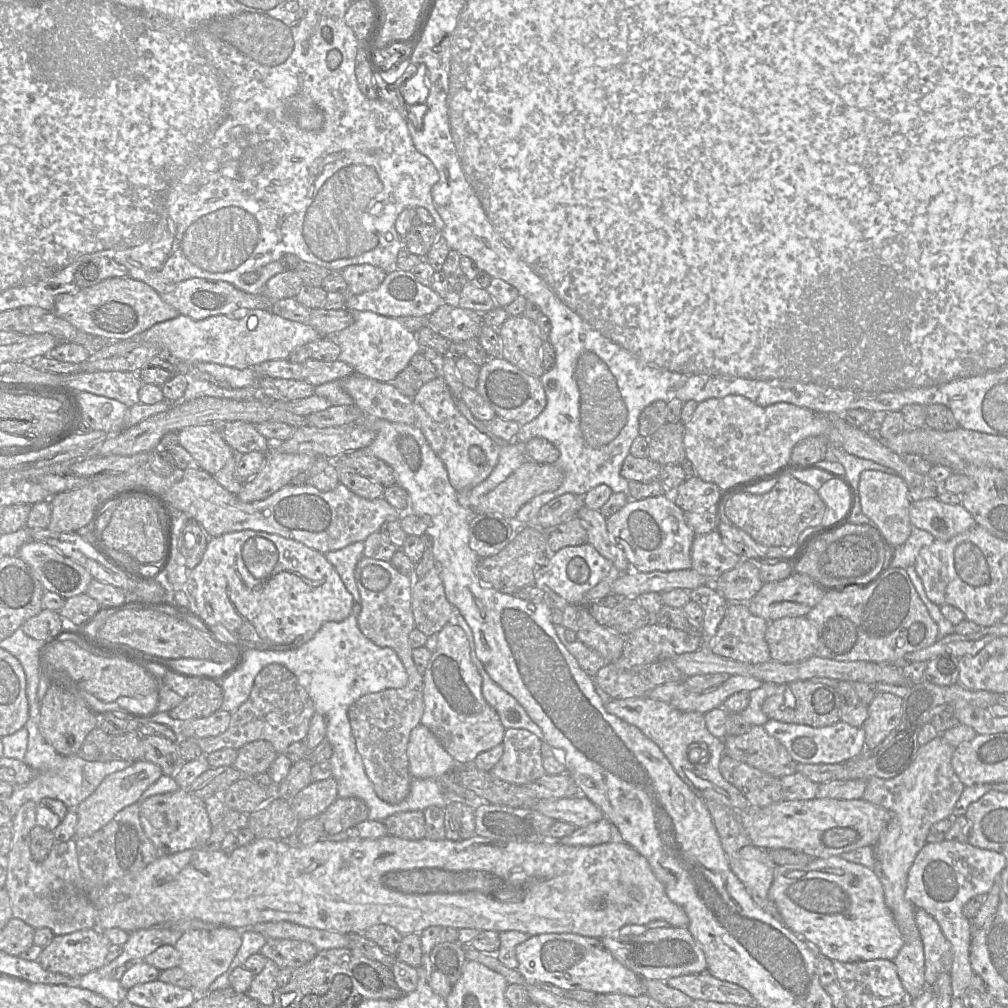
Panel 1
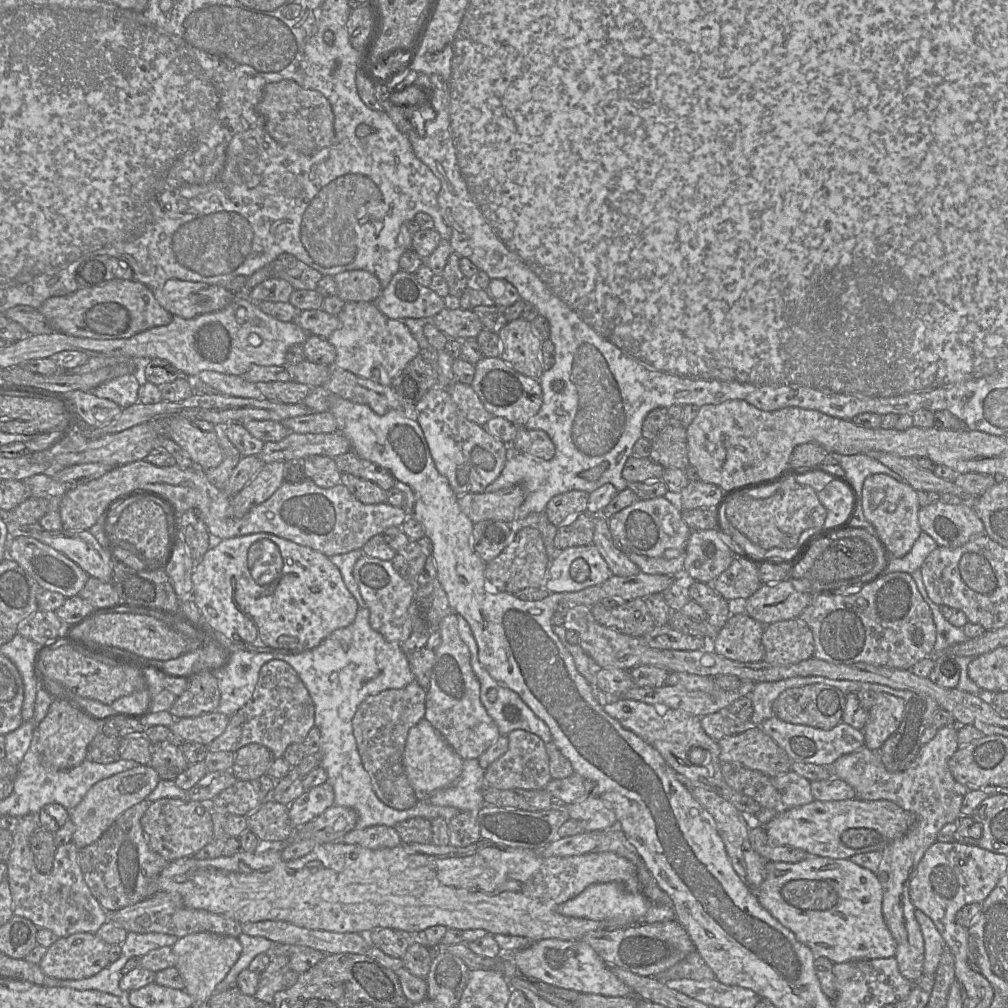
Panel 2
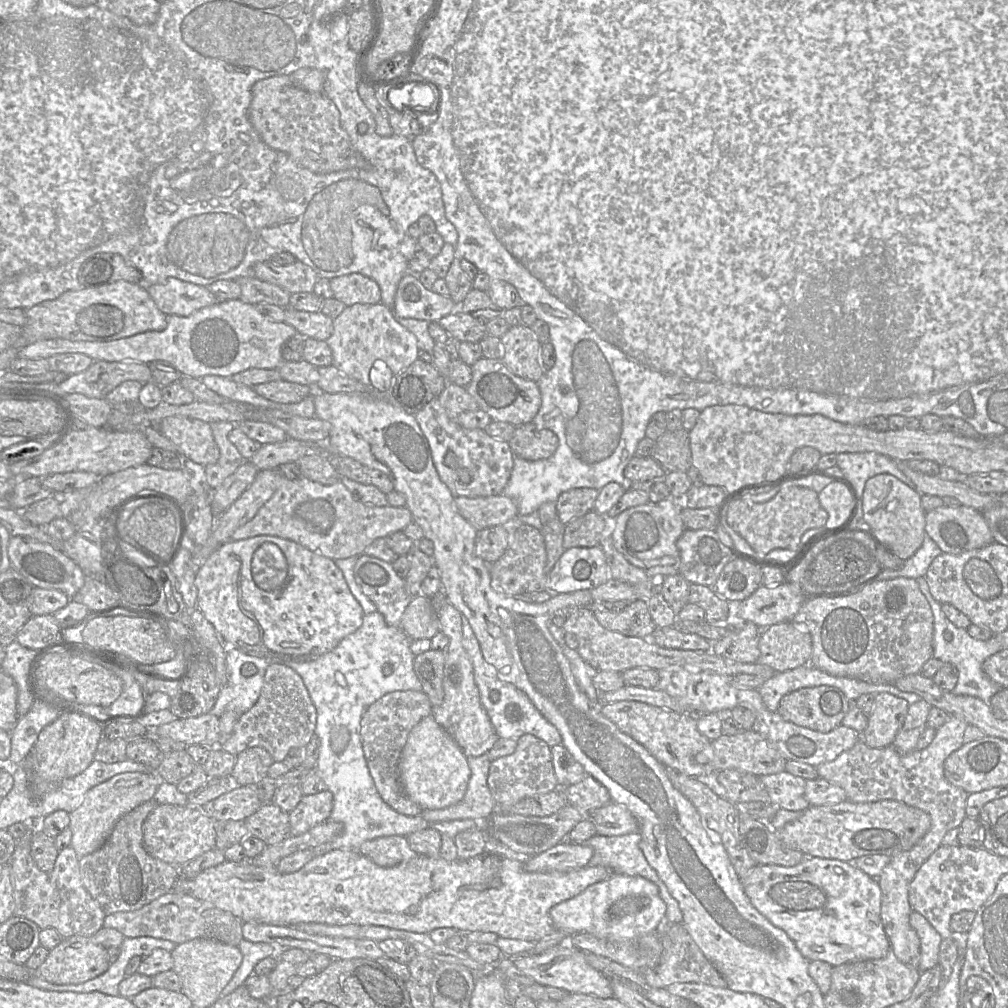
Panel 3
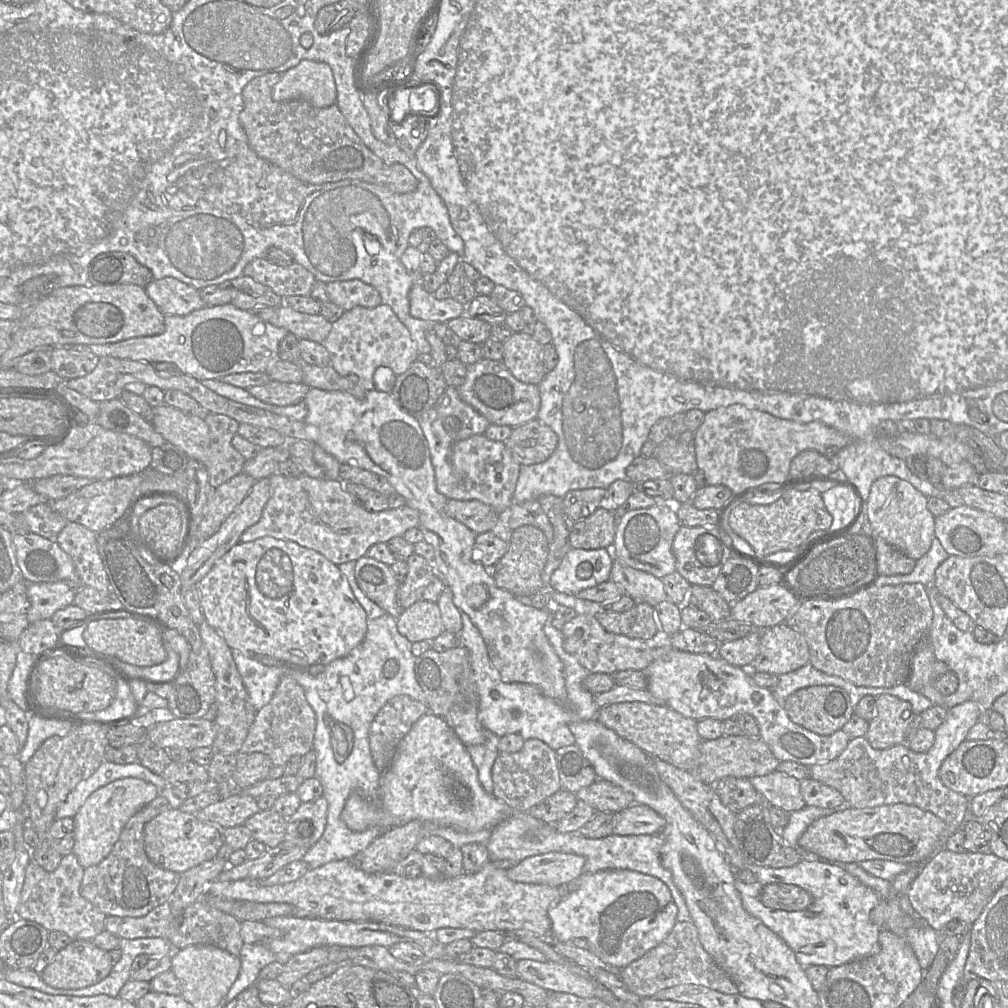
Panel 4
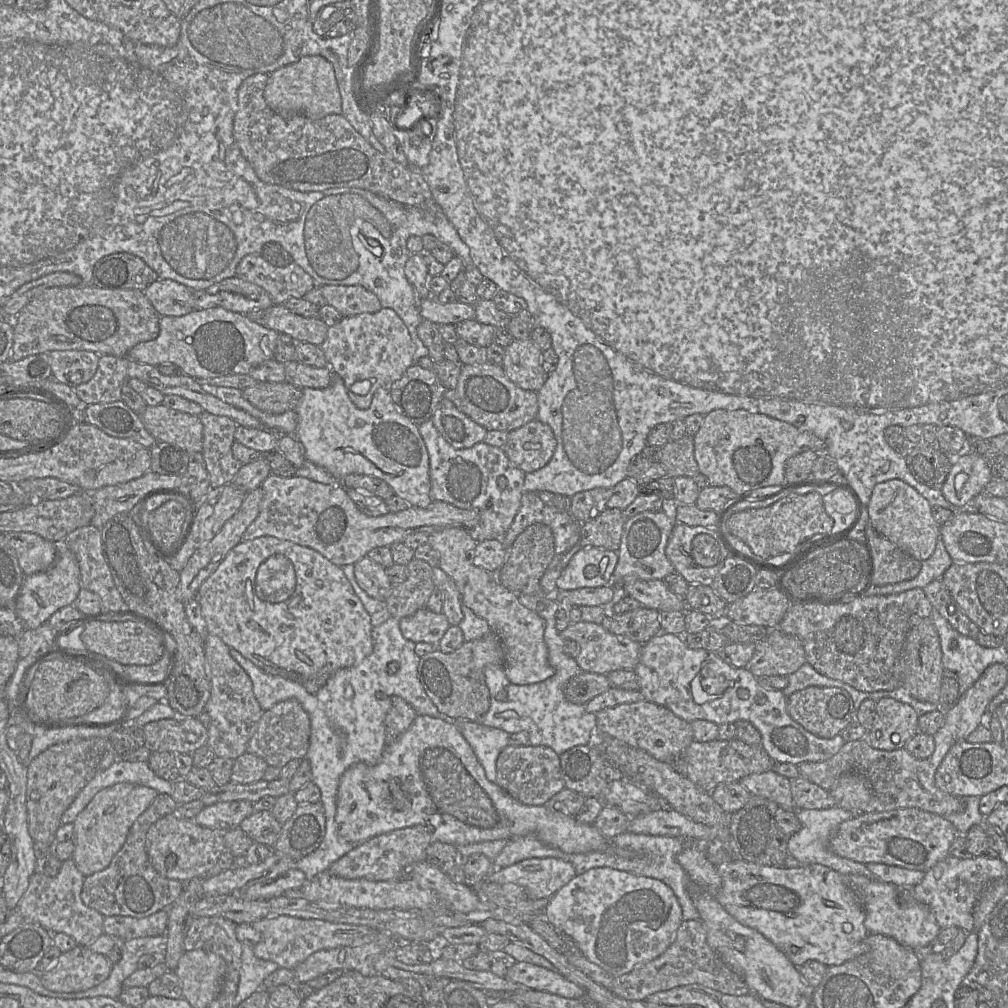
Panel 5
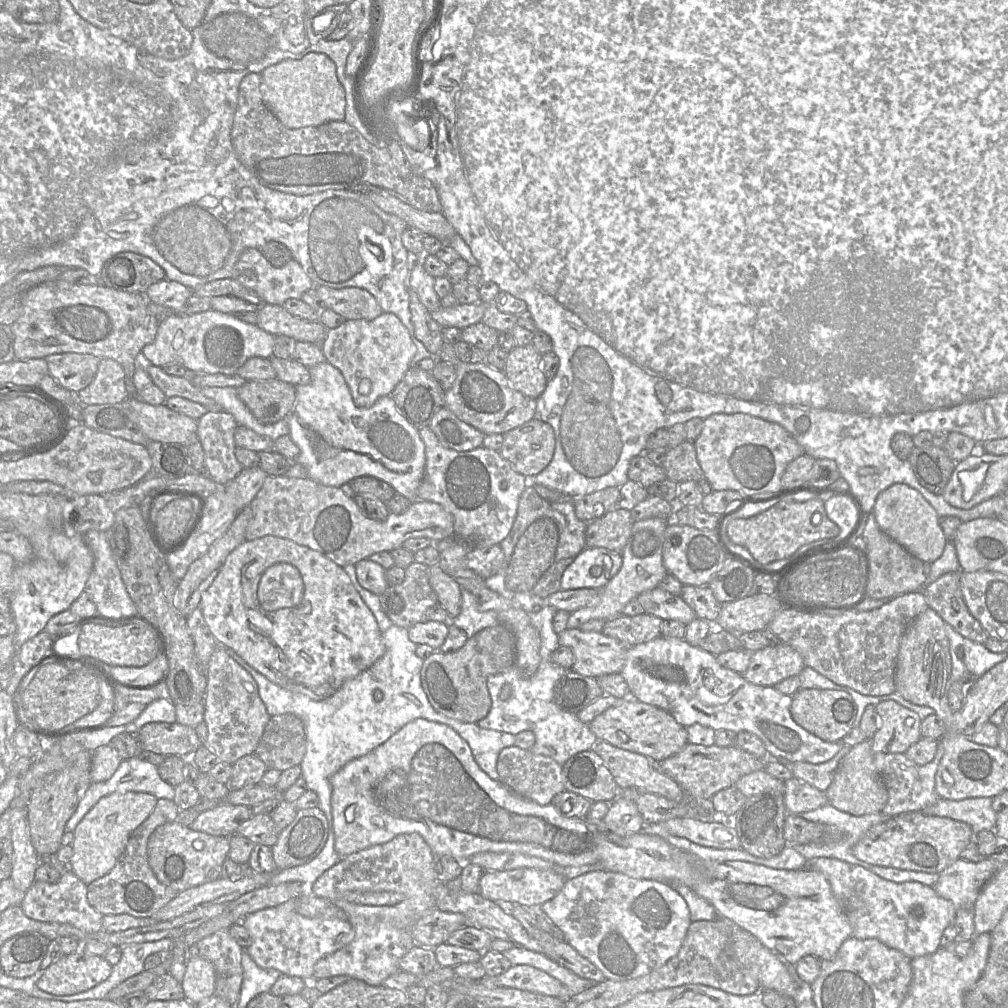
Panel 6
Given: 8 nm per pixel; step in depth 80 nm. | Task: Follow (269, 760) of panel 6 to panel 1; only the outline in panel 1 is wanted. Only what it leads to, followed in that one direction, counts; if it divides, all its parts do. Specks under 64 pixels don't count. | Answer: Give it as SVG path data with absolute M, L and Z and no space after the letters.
M273 663L258 673L249 698L232 713L226 731L217 736L188 740L195 740L204 755L223 748L238 750L252 741L265 740L270 742L280 755L285 753L290 744L305 740L314 714L314 703L299 684L297 677L285 666Z

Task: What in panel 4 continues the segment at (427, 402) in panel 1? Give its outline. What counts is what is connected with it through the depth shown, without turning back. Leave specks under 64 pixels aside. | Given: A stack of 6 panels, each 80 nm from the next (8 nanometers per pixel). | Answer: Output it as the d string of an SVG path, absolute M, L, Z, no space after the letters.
M433 407L418 420L429 447L430 459L435 472L436 488L448 500L478 500L491 506L498 514L511 507L521 465L512 457L504 442L493 441L484 434L464 440L454 440L445 431Z

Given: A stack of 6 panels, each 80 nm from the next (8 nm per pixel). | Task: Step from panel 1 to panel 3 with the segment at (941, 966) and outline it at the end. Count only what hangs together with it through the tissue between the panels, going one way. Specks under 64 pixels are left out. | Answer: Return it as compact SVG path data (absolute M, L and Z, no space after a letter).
M916 911L910 914L910 925L916 931L920 939L920 960L918 969L927 971L939 963L939 951L943 938L928 922L928 920Z

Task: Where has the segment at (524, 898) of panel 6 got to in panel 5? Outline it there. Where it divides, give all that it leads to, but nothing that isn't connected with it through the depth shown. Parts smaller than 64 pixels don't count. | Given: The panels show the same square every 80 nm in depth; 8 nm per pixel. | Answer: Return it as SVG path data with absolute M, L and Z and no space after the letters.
M555 857L530 858L511 866L493 869L486 880L495 883L514 883L521 886L526 895L532 899L550 898L576 876L574 866L563 859Z

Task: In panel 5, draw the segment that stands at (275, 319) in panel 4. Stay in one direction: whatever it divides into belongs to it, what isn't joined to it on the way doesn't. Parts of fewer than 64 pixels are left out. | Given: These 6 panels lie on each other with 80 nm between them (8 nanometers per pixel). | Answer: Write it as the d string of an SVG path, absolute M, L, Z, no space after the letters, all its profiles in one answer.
M283 304L266 310L264 325L279 334L288 334L296 342L308 342L320 346L327 336L328 326L319 317L298 315Z

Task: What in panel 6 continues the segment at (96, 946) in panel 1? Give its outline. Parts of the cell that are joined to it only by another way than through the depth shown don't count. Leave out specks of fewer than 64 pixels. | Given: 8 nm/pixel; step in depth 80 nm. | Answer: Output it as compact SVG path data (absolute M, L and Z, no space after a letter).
M79 949L63 955L37 976L40 990L54 995L73 995L85 992L105 981L112 965L101 956Z

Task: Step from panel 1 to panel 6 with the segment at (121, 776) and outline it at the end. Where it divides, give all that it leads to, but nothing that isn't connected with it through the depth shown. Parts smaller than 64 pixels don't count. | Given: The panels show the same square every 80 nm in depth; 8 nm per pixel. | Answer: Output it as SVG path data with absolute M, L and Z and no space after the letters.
M133 791L115 792L102 797L73 832L73 855L69 862L69 869L86 885L108 874L124 852L133 831L154 810L157 800L150 793Z

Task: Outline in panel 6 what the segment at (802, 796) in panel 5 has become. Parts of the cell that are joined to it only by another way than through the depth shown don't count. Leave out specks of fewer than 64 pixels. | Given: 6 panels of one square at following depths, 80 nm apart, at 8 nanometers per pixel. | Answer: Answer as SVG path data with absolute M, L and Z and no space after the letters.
M795 777L784 782L785 807L789 814L818 809L828 803L826 793Z

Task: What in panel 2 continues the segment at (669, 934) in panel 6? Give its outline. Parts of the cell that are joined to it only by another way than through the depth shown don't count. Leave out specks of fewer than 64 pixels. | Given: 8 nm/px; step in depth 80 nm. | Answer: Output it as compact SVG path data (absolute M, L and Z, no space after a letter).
M604 882L588 886L575 898L560 904L557 911L564 916L603 921L608 924L607 929L617 929L643 923L650 905L643 892L629 891L617 882Z

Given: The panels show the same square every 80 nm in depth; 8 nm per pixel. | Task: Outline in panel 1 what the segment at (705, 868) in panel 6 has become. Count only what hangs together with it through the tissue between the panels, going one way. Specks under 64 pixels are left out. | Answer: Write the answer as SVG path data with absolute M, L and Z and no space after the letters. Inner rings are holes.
M421 723L410 733L407 756L413 779L441 780L458 766L436 736ZM840 856L812 859L806 865L776 865L769 898L778 909L782 923L810 944L819 956L832 961L893 961L904 944L894 917L885 904L883 885L877 875L872 869Z

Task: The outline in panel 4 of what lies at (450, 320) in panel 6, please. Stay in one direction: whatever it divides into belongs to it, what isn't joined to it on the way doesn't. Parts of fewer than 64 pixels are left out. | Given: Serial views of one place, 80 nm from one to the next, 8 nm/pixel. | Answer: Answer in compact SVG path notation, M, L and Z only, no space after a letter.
M414 283L409 292L409 309L412 317L428 321L447 323L464 314L464 305L449 297L437 299L424 289L420 283Z

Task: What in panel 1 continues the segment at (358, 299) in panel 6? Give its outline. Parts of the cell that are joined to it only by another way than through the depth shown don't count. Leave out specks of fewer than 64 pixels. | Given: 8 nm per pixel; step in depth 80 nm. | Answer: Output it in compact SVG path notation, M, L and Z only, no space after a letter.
M371 264L350 265L339 272L348 285L347 295L358 295L378 288L386 273Z

